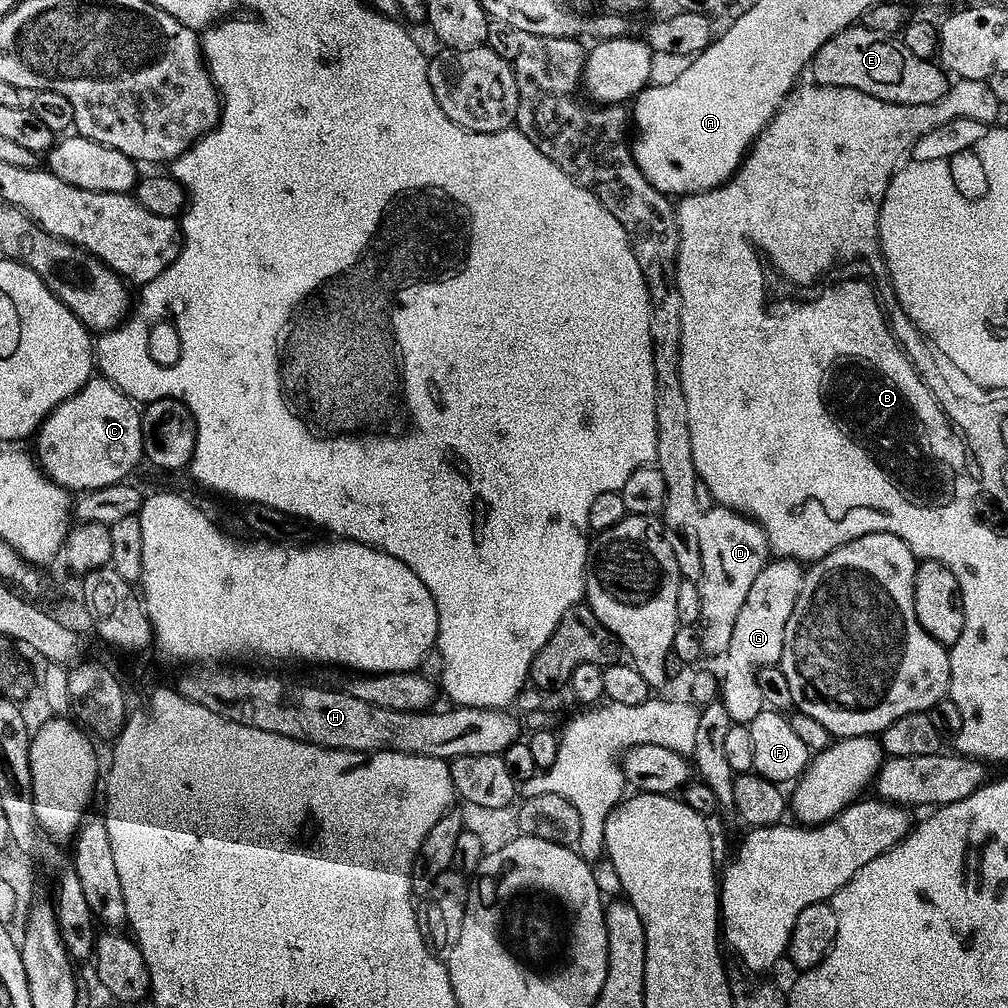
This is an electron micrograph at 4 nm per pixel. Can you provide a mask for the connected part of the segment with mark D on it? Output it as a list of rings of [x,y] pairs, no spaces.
[[[712,506],[698,522],[698,542],[702,546],[702,578],[698,582],[702,602],[702,618],[698,625],[700,641],[709,657],[727,657],[734,625],[758,574],[770,562],[768,535],[755,520],[733,512],[731,508]]]

